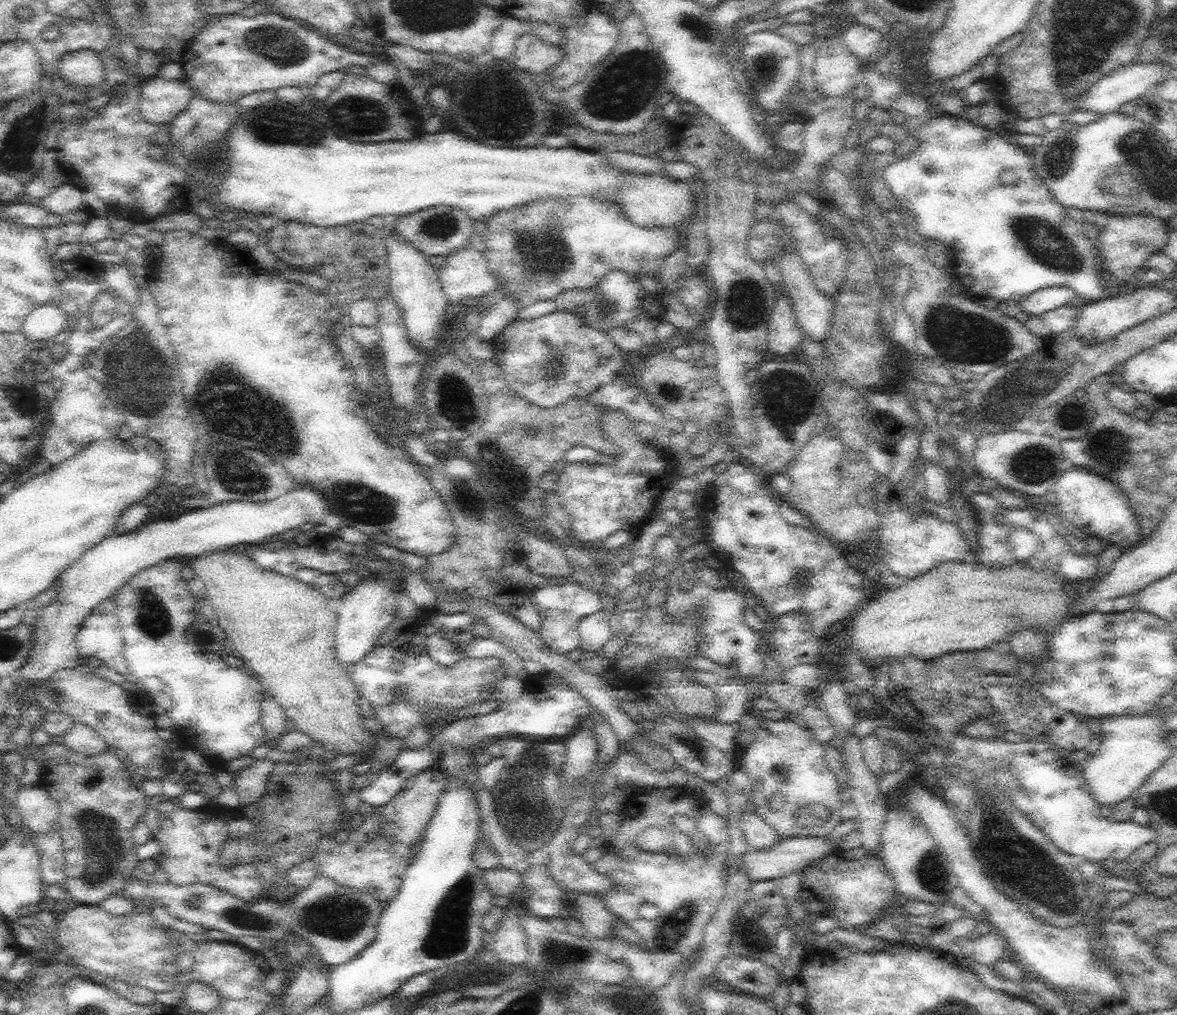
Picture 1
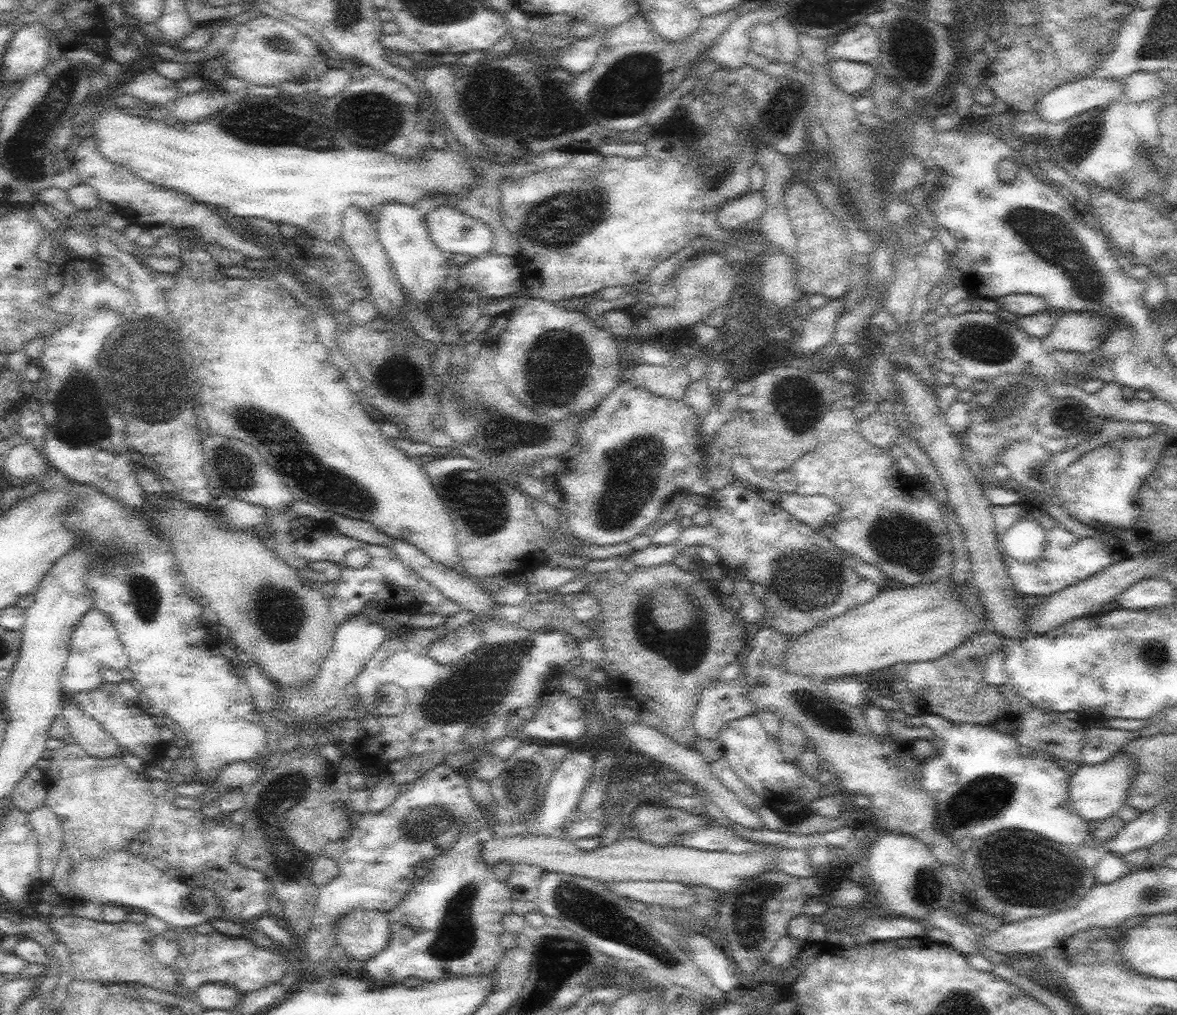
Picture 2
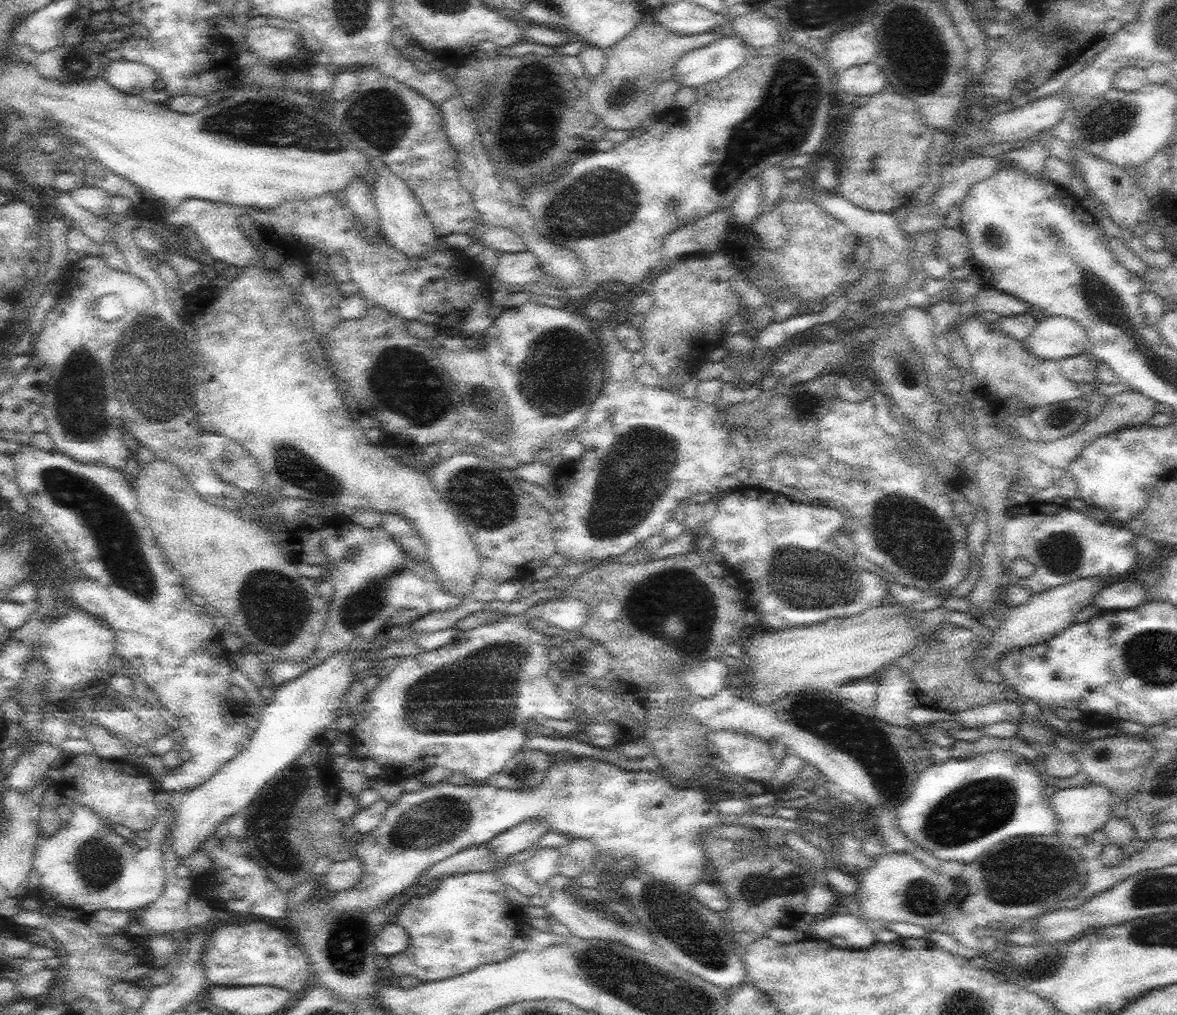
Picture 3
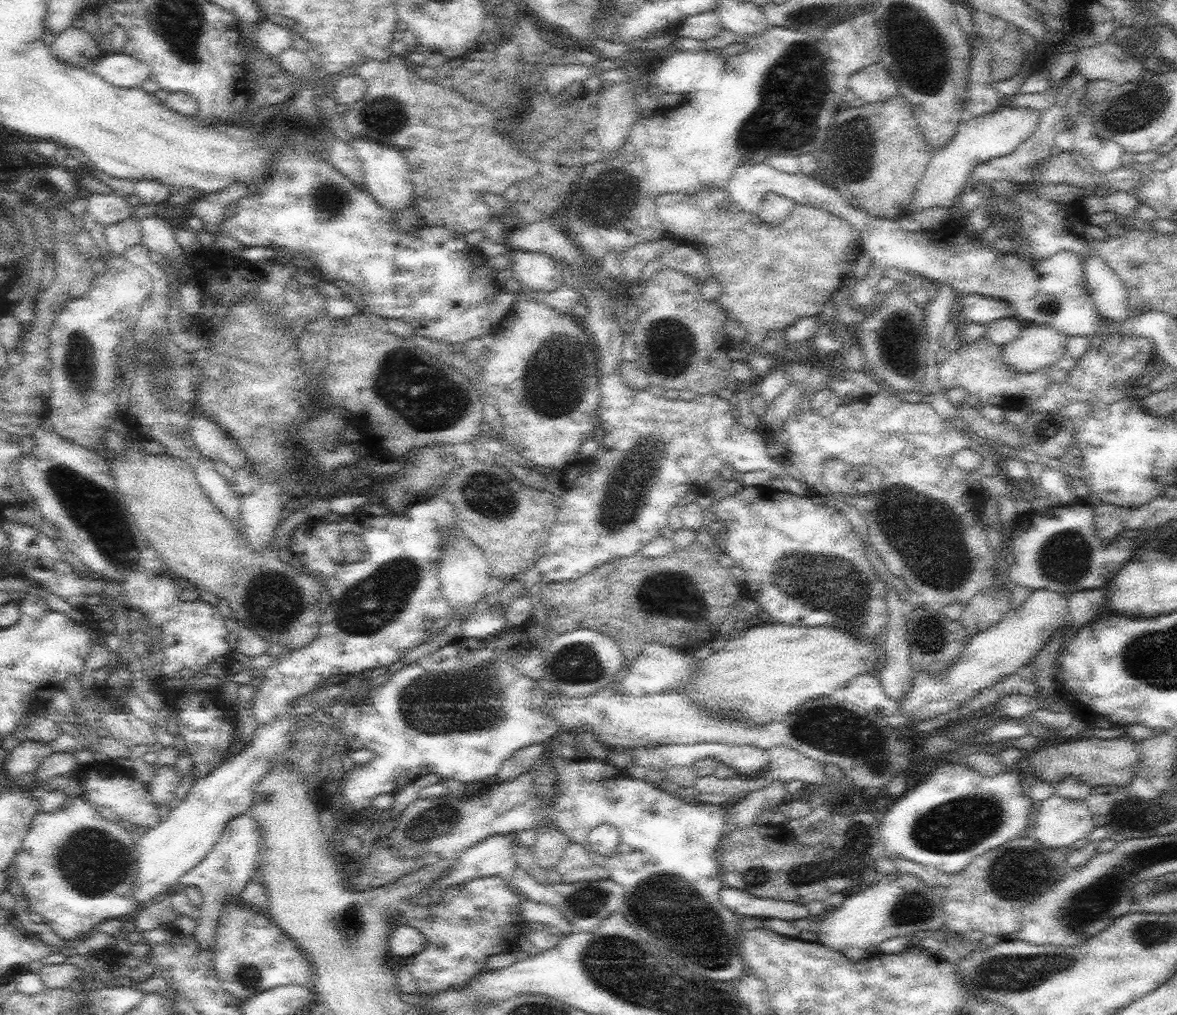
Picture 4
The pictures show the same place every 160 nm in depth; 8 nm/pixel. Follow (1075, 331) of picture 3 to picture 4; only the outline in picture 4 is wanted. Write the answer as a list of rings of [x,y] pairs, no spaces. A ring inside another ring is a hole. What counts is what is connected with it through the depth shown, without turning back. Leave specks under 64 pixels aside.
[[[1024,324],[1020,336],[1002,346],[1002,360],[1014,372],[1049,368],[1067,352],[1068,335],[1048,325]]]

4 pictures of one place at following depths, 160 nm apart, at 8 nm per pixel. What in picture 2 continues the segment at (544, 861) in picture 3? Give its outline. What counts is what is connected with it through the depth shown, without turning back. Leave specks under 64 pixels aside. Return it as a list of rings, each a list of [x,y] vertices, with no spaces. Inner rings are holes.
[[[516,864],[513,868],[512,876],[508,876],[508,881],[505,882],[512,890],[512,899],[535,901],[538,898],[540,878],[548,871],[528,864]]]

